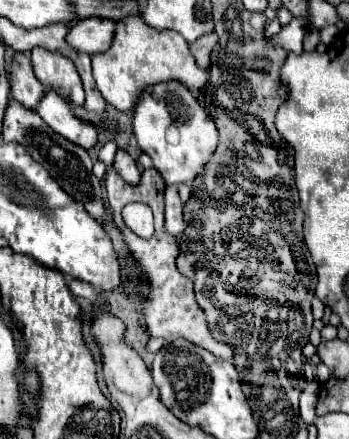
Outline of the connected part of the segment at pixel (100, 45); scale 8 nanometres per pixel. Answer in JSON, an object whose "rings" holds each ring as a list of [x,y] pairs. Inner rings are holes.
{"rings":[[[108,18],[78,20],[68,32],[68,44],[86,54],[106,52],[112,46],[116,22]]]}

